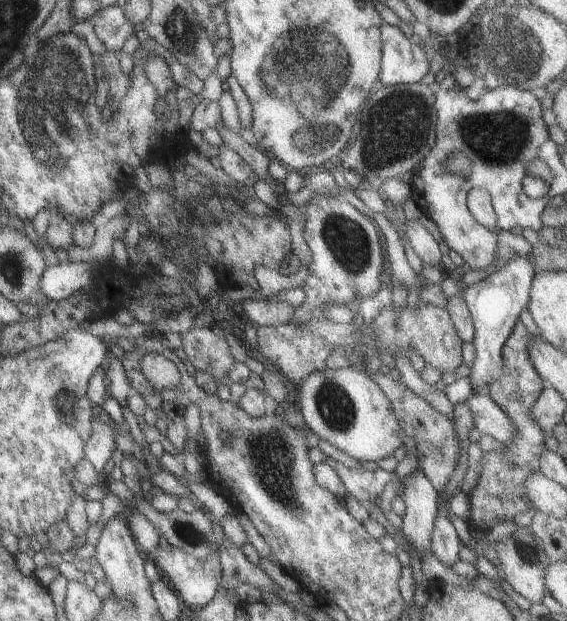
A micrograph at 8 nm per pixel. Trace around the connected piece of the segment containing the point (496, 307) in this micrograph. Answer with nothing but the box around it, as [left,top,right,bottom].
[461,254,533,392]

